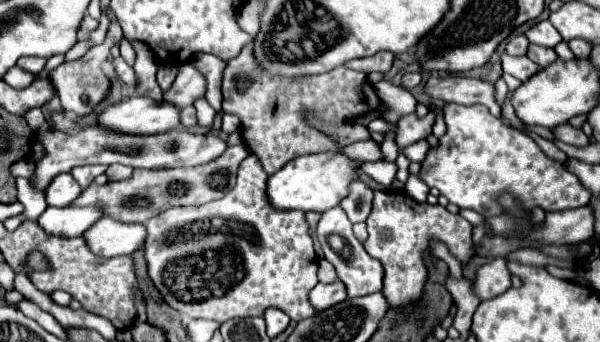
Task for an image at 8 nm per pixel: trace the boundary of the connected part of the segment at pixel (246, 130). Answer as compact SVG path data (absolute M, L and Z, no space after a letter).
M250 46L226 62L222 96L222 110L240 118L246 148L260 158L268 176L298 156L338 152L338 142L322 130L316 130L306 120L308 114L316 116L324 124L340 126L352 124L354 118L358 120L360 116L378 110L378 94L364 72L340 66L328 74L308 78L268 78L268 74L264 74L264 70L254 62Z

